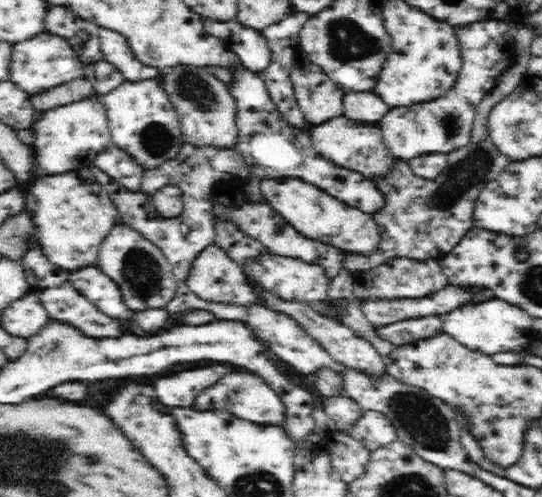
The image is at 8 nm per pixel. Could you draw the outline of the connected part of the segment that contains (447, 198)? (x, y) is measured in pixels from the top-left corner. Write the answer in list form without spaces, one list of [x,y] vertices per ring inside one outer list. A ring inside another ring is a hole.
[[[489,139],[481,143],[469,143],[469,146],[447,154],[447,158],[447,167],[435,180],[414,175],[408,163],[399,159],[395,172],[389,178],[373,180],[386,198],[385,208],[373,214],[381,228],[381,245],[369,257],[346,253],[344,268],[360,273],[380,267],[393,258],[405,257],[417,261],[439,259],[459,243],[474,226],[473,207],[480,191],[487,183],[497,179],[513,161]]]

